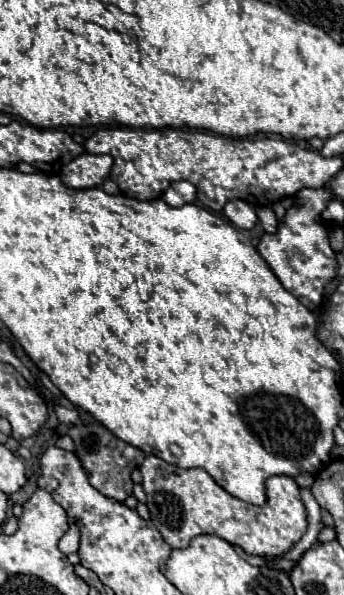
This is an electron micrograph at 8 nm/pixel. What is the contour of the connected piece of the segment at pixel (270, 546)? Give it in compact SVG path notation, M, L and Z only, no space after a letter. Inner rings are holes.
M147 456L139 470L151 522L171 548L187 548L195 536L215 534L229 544L241 546L251 556L273 560L287 554L307 530L307 512L301 502L301 490L289 476L269 478L265 506L253 506L225 492L203 468L183 470L157 456Z

